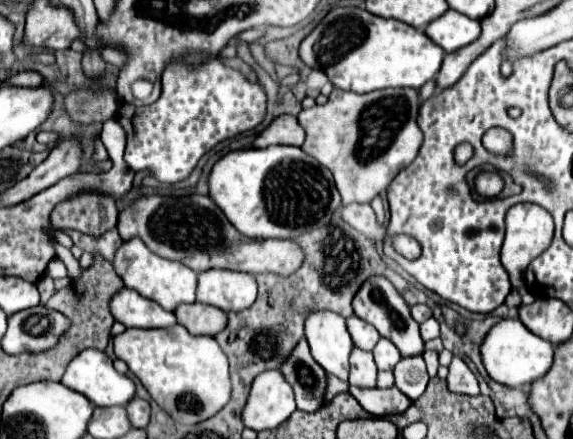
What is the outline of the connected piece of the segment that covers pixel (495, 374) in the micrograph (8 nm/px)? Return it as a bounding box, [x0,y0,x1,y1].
[481,319,555,389]

